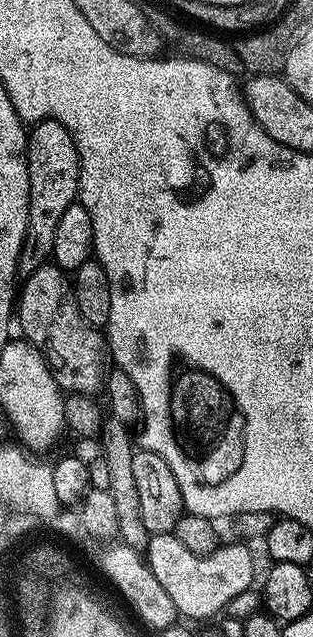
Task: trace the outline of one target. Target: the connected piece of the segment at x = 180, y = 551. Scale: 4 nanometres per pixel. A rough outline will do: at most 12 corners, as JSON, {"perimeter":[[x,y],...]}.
{"perimeter":[[150,536],[145,559],[182,618],[254,586],[252,548],[189,551]]}

